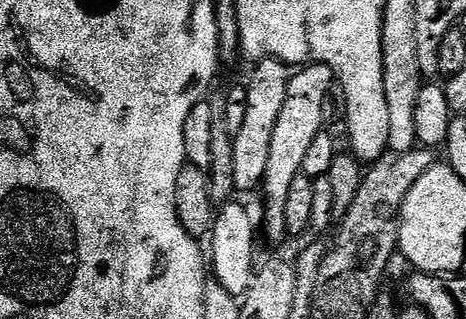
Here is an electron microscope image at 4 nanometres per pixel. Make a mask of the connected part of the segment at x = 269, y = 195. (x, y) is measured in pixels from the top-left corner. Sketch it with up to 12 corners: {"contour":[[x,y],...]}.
{"contour":[[323,64],[299,67],[272,130],[260,228],[288,240],[288,194],[324,131],[335,83]]}

